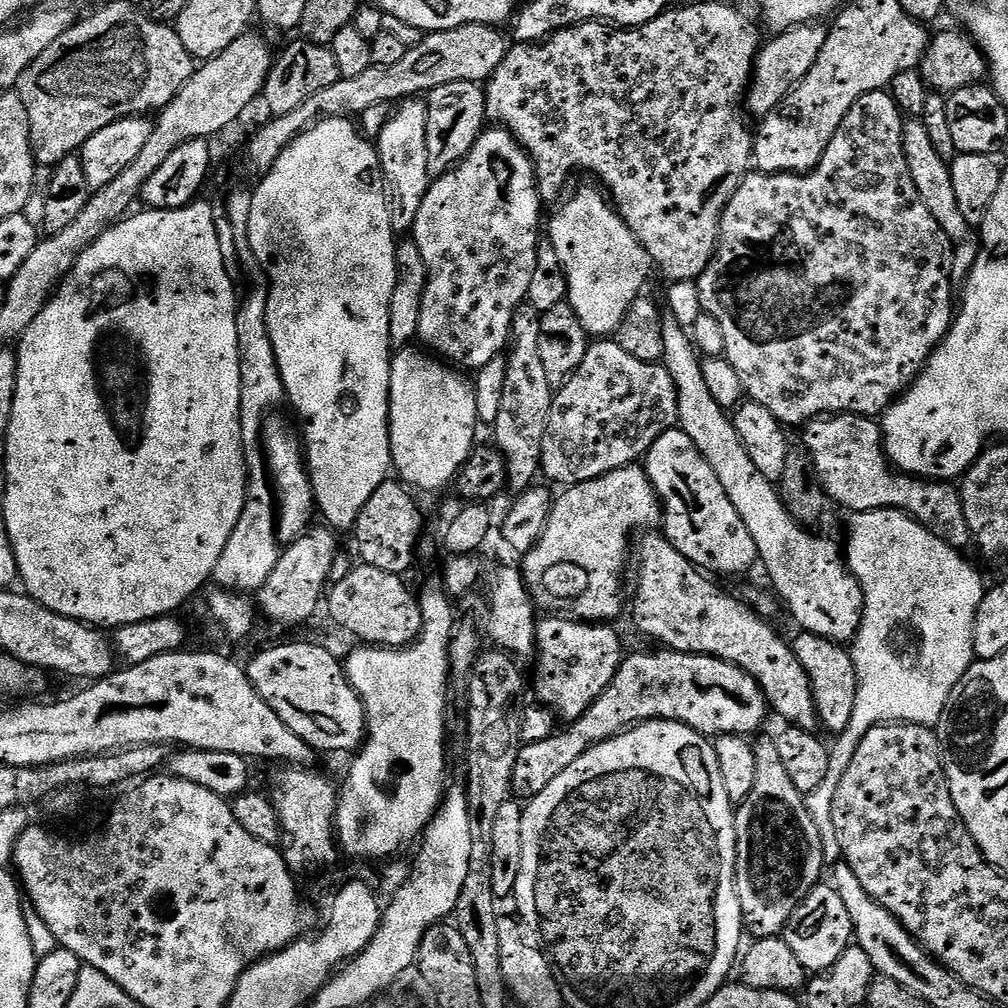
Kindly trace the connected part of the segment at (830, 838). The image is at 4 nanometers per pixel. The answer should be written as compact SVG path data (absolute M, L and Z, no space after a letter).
M875 508L872 512L858 512L851 517L852 525L848 528L848 552L846 548L846 563L848 569L852 571L856 581L860 583L860 589L864 595L864 617L860 623L860 633L850 645L852 661L856 667L856 677L858 678L858 690L854 698L854 714L850 714L850 726L845 732L839 733L835 737L836 745L833 743L828 750L828 765L826 766L826 778L822 778L822 786L818 790L807 793L806 803L808 814L820 835L822 842L822 854L825 865L836 866L841 863L842 857L838 846L838 834L834 834L834 790L838 790L838 782L842 782L842 774L846 774L846 766L850 766L850 758L854 758L854 750L858 750L861 738L866 735L871 728L876 728L880 724L923 724L934 726L940 721L942 710L950 698L950 694L958 686L958 682L966 674L966 670L974 662L972 651L972 631L976 621L976 611L982 602L986 591L986 584L983 584L978 577L972 576L972 568L963 560L961 553L949 544L943 543L934 535L929 528L921 528L907 512L899 512L897 508Z

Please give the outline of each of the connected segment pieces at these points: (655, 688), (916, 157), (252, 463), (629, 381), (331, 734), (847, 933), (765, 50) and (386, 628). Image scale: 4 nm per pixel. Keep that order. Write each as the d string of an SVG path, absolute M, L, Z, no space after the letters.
M656 650L660 652L648 652L638 656L625 655L620 669L614 674L610 686L602 690L602 694L582 714L582 718L571 721L565 732L553 731L550 738L542 738L542 742L530 742L520 744L514 758L512 772L511 791L517 797L531 798L537 796L562 770L574 766L586 750L590 750L596 744L612 740L621 732L635 728L638 724L645 724L647 720L673 720L678 724L690 727L700 735L709 738L722 736L751 737L751 732L756 732L764 724L764 719L770 716L768 701L764 699L764 692L757 686L752 678L744 673L735 664L728 664L725 660L719 660L713 656L694 656L687 652L674 652L671 650Z
M920 118L905 119L904 129L902 130L902 144L904 146L904 157L910 178L914 182L914 190L918 190L918 198L926 210L942 226L946 238L954 246L960 244L975 245L978 240L978 232L973 224L966 222L962 210L958 210L958 198L954 191L954 178L950 178L950 164L940 153L940 148L936 145L936 140L932 137L930 129L924 125L925 121Z
M265 283L256 285L247 296L245 302L237 307L236 325L238 326L238 350L240 351L240 433L244 443L244 462L248 470L248 497L244 501L244 509L238 518L238 524L230 534L230 540L222 550L222 556L216 563L214 580L221 589L231 590L236 594L255 593L270 578L270 570L278 562L282 548L278 543L278 516L274 511L274 489L264 463L262 451L262 429L266 417L275 400L285 399L284 383L276 365L274 346L270 342L270 334L266 326L266 306L268 305L268 289Z
M597 339L589 343L582 366L555 389L542 441L542 476L559 486L571 486L635 465L639 456L640 459L647 457L650 446L663 432L677 427L679 419L676 387L663 363L642 362L634 358L634 354L626 354L626 350L616 345L615 339Z
M280 644L277 648L268 648L260 652L249 664L246 664L249 683L256 688L256 693L272 708L274 714L302 742L306 742L317 753L348 752L352 754L359 749L366 732L364 704L348 684L341 661L335 660L324 648L316 644Z
M817 886L810 894L806 894L806 898L797 906L794 914L790 914L787 929L782 936L790 950L794 950L794 958L802 962L804 971L808 974L819 974L834 966L834 962L842 958L842 954L854 940L846 906L837 895L835 887L824 887Z
M823 23L798 24L785 32L776 32L773 40L763 45L752 65L752 83L746 93L746 112L749 117L769 116L810 74L810 66L818 62L822 46L826 46L828 28Z
M360 562L349 567L340 580L326 592L328 616L344 632L357 636L364 646L377 648L407 648L420 639L422 610L417 593L404 585L405 577L378 569L371 562Z

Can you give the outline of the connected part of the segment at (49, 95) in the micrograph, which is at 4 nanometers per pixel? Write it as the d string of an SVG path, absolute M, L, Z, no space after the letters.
M108 4L105 8L98 9L93 16L86 17L85 20L84 17L77 19L70 30L54 38L54 43L39 58L34 58L34 62L30 62L30 66L24 71L15 87L15 91L20 93L28 115L29 138L32 142L32 152L36 155L37 165L55 166L66 157L79 153L84 143L94 138L94 134L98 134L98 130L106 130L106 126L110 126L115 120L124 120L127 116L147 117L149 114L159 113L160 109L165 108L176 97L178 90L182 90L184 83L192 77L193 71L194 58L188 53L186 46L182 46L182 40L178 38L175 27L157 24L154 20L146 19L133 5L131 8L128 4Z

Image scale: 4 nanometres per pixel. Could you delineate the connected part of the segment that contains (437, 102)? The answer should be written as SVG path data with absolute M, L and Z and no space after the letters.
M450 82L427 93L426 154L428 175L435 178L451 172L461 164L476 145L476 139L486 128L484 88L474 82Z

